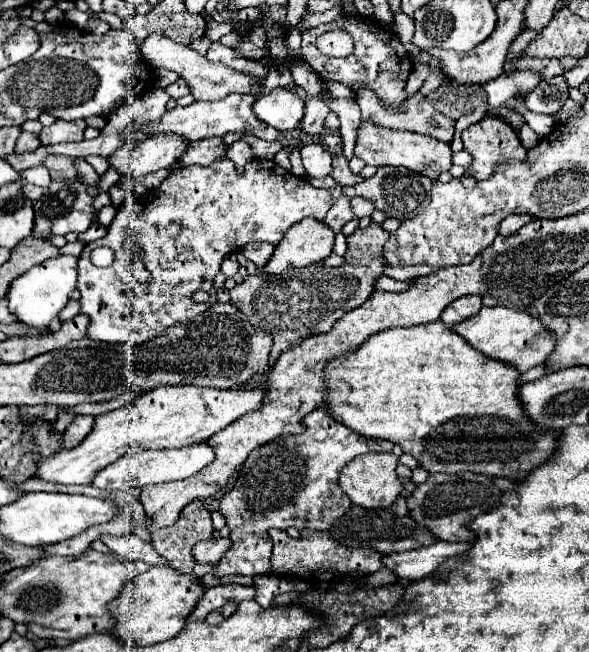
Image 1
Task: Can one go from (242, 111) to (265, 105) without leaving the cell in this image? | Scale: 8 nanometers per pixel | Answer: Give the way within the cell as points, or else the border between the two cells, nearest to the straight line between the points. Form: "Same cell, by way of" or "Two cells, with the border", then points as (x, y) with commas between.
Two cells, with the border (259, 95), (253, 107), (254, 114), (257, 114), (258, 118), (262, 122), (266, 122), (268, 126), (279, 130), (282, 135)

